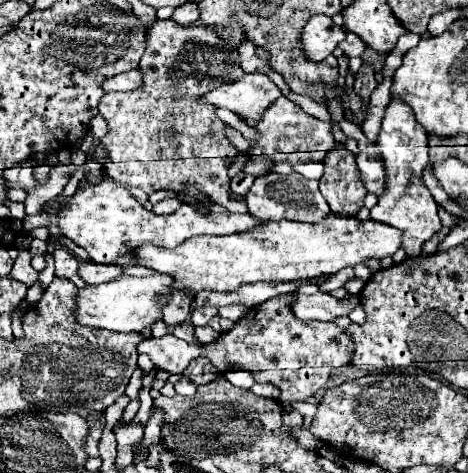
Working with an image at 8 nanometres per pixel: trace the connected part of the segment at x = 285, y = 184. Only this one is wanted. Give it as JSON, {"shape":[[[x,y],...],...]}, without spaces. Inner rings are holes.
{"shape":[[[266,173],[266,175],[256,177],[250,191],[246,193],[244,201],[248,203],[248,211],[254,217],[260,217],[264,221],[290,219],[290,221],[312,223],[312,221],[322,221],[322,217],[326,217],[330,213],[330,207],[318,189],[318,181],[306,179],[298,173],[290,173],[290,175]]]}

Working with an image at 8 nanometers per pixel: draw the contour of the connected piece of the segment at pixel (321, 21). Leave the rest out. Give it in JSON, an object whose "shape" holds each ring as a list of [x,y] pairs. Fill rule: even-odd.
{"shape":[[[328,15],[310,17],[310,21],[300,33],[302,51],[312,63],[324,61],[342,39],[344,39],[344,29],[334,25],[334,21]]]}

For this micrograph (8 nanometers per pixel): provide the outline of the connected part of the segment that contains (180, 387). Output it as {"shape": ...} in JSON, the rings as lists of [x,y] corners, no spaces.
{"shape":[[[182,377],[175,385],[177,394],[183,396],[193,396],[196,393],[197,385],[186,377]]]}

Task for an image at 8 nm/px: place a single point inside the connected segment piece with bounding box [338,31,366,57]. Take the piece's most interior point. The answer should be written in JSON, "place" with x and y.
{"place":[352,46]}

